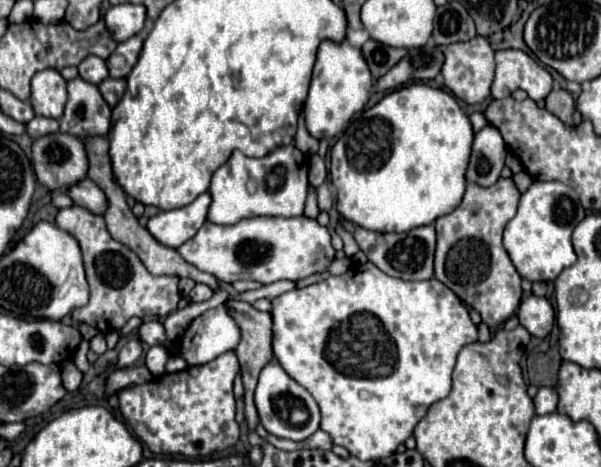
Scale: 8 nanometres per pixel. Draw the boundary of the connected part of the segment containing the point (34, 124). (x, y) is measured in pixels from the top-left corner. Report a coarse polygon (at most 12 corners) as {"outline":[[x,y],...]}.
{"outline":[[44,116],[26,124],[30,138],[40,138],[58,130],[58,122]]}

